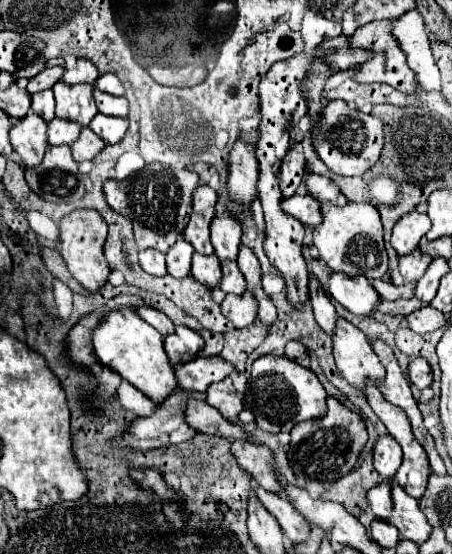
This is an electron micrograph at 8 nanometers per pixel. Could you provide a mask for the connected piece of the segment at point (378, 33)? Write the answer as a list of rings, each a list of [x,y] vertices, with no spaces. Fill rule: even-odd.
[[[384,19],[384,21],[372,21],[370,25],[364,25],[362,29],[358,29],[358,33],[354,33],[350,37],[350,45],[358,45],[362,49],[372,49],[376,53],[374,59],[366,61],[366,65],[362,65],[358,69],[358,77],[356,81],[360,83],[388,83],[392,85],[396,91],[406,93],[410,97],[418,97],[418,81],[416,81],[416,73],[408,67],[406,61],[406,53],[400,49],[398,39],[392,33],[392,21]]]

